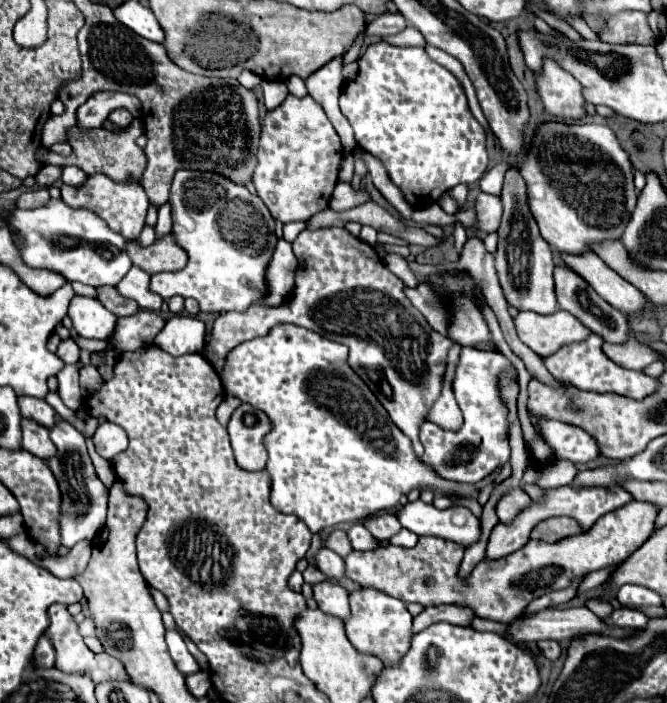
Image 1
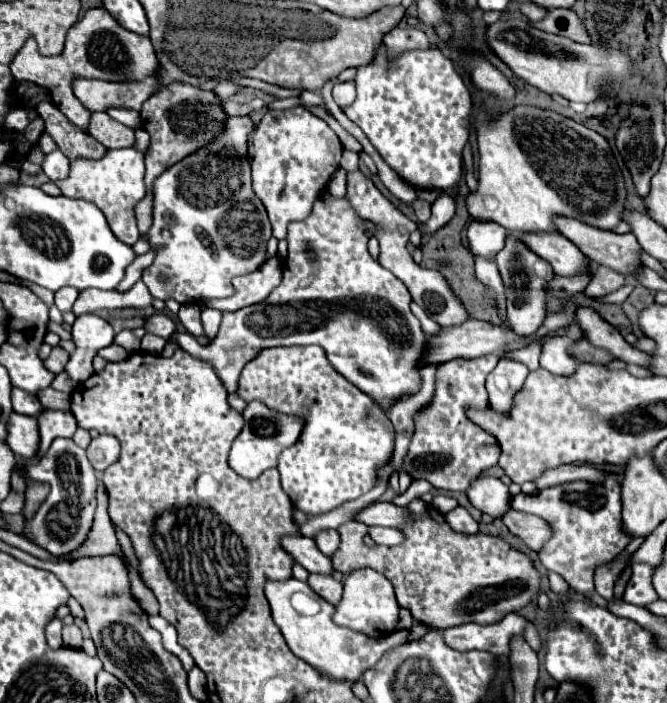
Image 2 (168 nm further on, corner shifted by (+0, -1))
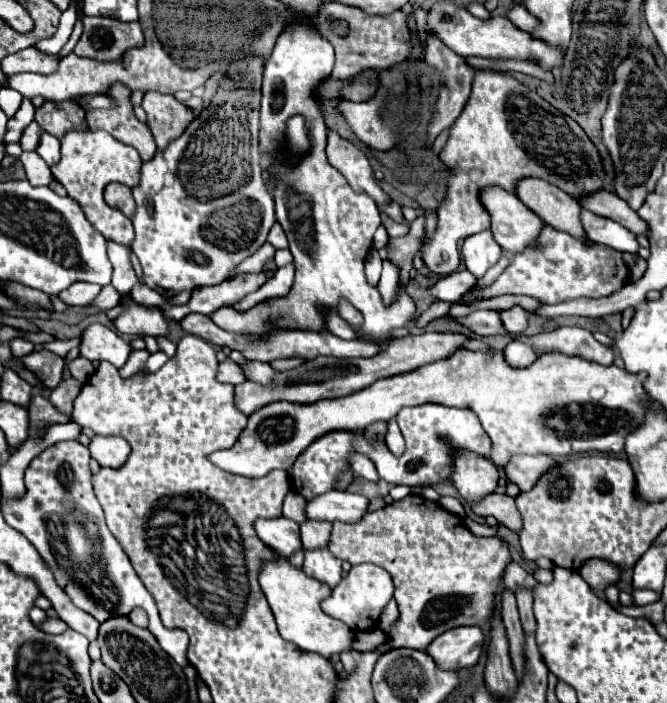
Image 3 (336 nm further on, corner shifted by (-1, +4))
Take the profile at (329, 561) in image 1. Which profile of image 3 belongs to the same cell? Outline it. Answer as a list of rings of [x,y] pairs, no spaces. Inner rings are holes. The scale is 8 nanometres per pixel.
[[[285,516],[259,518],[255,522],[255,532],[267,546],[271,546],[275,552],[279,552],[285,558],[301,548],[299,524]]]

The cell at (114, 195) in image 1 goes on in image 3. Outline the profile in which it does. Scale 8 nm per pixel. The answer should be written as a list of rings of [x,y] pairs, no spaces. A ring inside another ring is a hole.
[[[91,130],[65,132],[59,142],[61,142],[61,160],[51,166],[55,180],[65,186],[69,198],[79,202],[81,210],[85,210],[85,214],[95,230],[99,230],[107,240],[129,246],[135,236],[133,224],[117,208],[111,208],[105,204],[103,190],[105,190],[105,184],[109,184],[109,182],[137,186],[139,174],[141,174],[141,164],[143,164],[137,150],[117,142],[113,136],[99,132],[99,130],[95,130],[95,132],[91,132]]]

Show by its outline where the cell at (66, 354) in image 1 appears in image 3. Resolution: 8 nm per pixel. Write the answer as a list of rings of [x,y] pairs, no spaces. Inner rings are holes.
[[[39,350],[39,352],[31,352],[27,356],[21,358],[21,364],[31,370],[39,384],[45,390],[53,390],[61,378],[63,378],[63,368],[65,368],[65,360],[49,350]]]

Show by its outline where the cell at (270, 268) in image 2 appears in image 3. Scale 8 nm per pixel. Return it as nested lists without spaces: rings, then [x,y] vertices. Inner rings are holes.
[[[239,274],[237,278],[225,280],[217,286],[205,286],[205,288],[193,290],[193,296],[191,296],[189,304],[185,304],[185,306],[163,304],[161,310],[163,310],[165,318],[169,318],[173,322],[181,322],[181,318],[185,318],[187,314],[209,316],[217,308],[233,306],[235,302],[239,302],[247,294],[255,292],[259,286],[265,284],[265,280],[267,280],[265,274]]]

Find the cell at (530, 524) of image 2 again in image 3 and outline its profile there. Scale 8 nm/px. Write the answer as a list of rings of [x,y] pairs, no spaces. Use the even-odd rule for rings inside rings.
[[[487,494],[485,498],[481,498],[481,502],[471,504],[471,510],[483,518],[487,516],[497,518],[499,524],[507,526],[513,532],[521,530],[521,516],[517,512],[515,500],[505,494]]]

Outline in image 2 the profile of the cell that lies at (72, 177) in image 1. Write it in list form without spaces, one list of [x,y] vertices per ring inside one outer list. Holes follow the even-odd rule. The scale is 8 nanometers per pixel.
[[[52,151],[46,155],[46,161],[42,163],[42,169],[44,173],[52,179],[52,181],[58,181],[58,179],[66,179],[68,177],[68,171],[70,171],[70,159],[62,153],[62,151]]]

